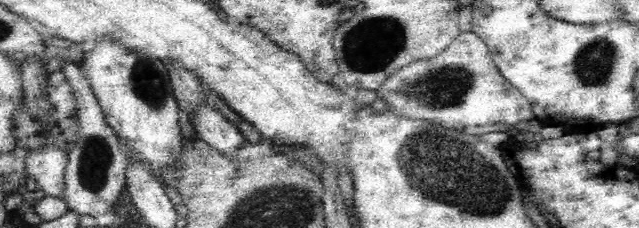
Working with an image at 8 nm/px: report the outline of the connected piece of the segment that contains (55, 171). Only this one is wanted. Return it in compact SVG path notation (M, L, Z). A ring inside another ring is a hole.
M53 147L40 153L27 153L24 156L25 177L30 177L45 195L61 198L62 172L67 157L63 151Z

